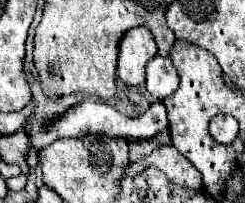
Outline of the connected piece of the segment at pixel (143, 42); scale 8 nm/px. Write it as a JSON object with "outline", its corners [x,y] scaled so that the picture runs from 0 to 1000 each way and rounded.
{"outline":[[[547,138],[514,187],[498,187],[498,227],[482,227],[482,384],[514,424],[563,424],[596,394],[588,335],[612,286],[645,266],[637,207],[612,148]]]}

